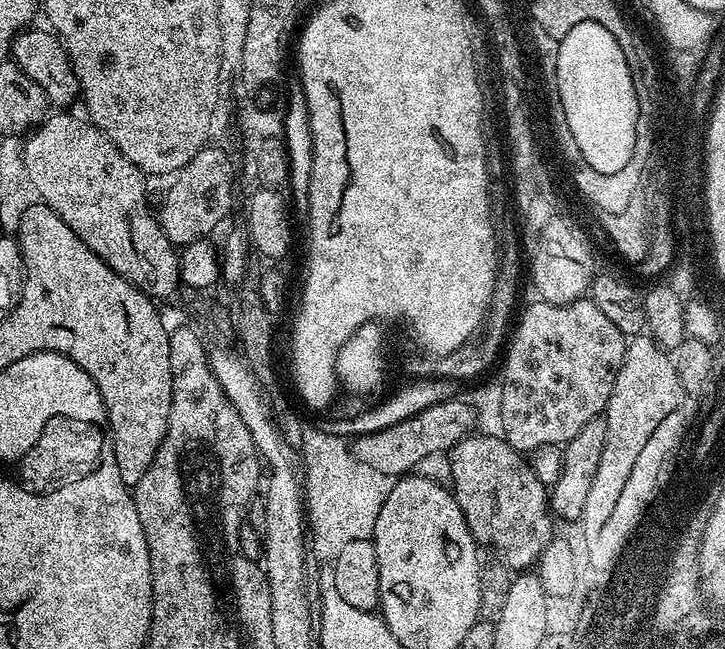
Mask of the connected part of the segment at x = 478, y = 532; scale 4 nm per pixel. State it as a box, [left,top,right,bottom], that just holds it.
[447,434,554,570]

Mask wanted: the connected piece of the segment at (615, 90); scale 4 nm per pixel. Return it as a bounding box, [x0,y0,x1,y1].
[557,24,637,176]

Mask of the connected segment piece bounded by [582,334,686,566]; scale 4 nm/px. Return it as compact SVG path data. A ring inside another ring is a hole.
M641 334L627 341L622 366L618 370L618 378L614 382L614 390L610 394L610 402L606 409L606 415L603 417L606 422L606 446L602 450L602 462L598 462L598 474L594 474L594 486L586 498L586 506L582 517L582 531L588 536L588 545L591 549L593 560L597 566L607 566L613 557L616 557L617 549L624 544L624 528L632 528L636 524L636 516L640 514L612 514L614 502L620 492L620 484L624 484L632 462L640 454L644 442L654 440L648 438L650 434L658 436L656 438L656 448L660 452L672 452L676 445L676 436L680 436L682 429L682 413L680 413L680 404L685 400L684 387L678 378L675 359L665 349L661 348L651 336Z

